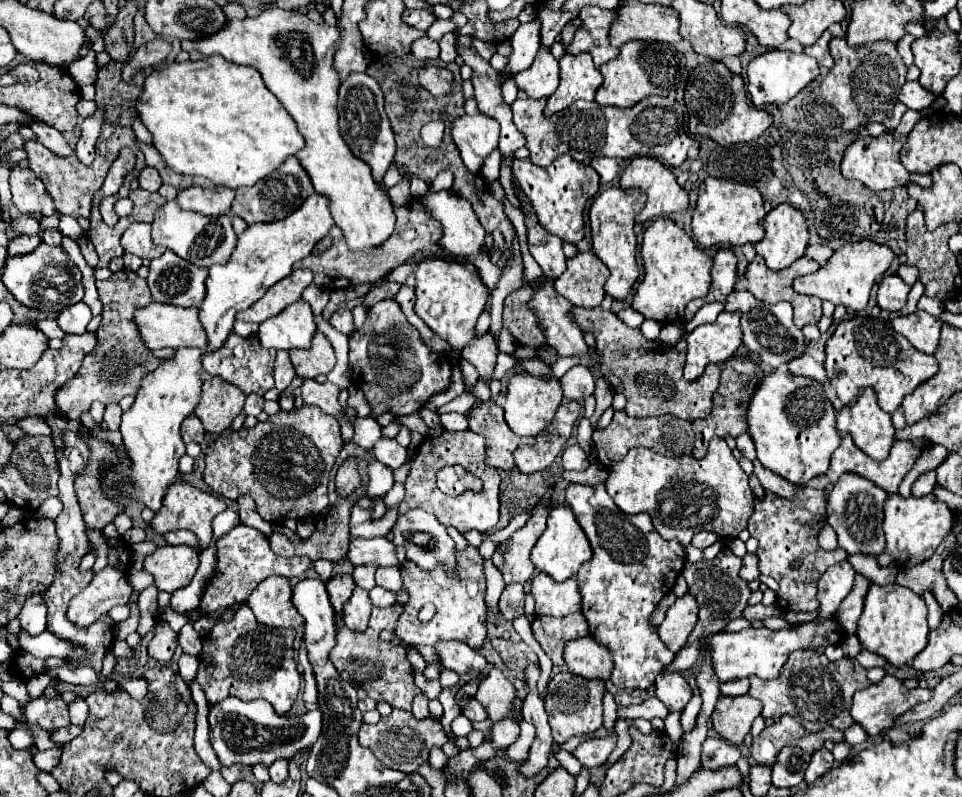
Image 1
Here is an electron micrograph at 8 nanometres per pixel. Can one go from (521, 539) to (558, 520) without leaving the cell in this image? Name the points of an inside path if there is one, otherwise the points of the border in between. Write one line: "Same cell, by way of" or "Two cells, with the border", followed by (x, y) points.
Two cells, with the border (535, 568), (530, 554), (538, 538), (547, 528), (549, 506)

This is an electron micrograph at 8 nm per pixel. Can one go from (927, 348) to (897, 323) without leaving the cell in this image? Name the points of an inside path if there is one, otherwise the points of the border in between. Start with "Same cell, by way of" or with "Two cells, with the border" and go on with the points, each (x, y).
Same cell, by way of (912, 335)

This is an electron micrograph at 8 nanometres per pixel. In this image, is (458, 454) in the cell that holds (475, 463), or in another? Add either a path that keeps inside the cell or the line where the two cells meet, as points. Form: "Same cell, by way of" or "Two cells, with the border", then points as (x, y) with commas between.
Same cell, by way of (468, 458)

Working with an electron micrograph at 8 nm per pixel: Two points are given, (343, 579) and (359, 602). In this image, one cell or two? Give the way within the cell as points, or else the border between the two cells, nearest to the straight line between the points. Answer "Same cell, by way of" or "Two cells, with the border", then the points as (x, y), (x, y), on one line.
Two cells, with the border (341, 624), (342, 606), (345, 606), (346, 600), (350, 599), (350, 596), (352, 596), (352, 592), (354, 591), (354, 588), (356, 588), (357, 585)

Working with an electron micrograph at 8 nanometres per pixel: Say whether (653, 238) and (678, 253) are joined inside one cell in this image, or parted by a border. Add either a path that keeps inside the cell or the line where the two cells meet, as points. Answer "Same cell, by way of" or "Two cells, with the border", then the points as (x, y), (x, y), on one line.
Same cell, by way of (665, 243)

